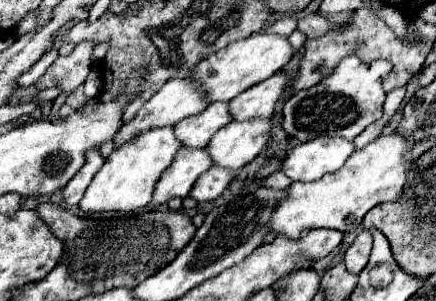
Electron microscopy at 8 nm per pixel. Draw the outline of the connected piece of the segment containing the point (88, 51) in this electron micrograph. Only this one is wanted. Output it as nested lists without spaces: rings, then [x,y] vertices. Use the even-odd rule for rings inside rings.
[[[84,40],[76,46],[76,50],[66,58],[56,58],[56,62],[46,70],[46,74],[38,80],[40,88],[60,86],[62,92],[72,92],[76,86],[84,84],[90,64],[92,64],[92,50],[96,42]]]

